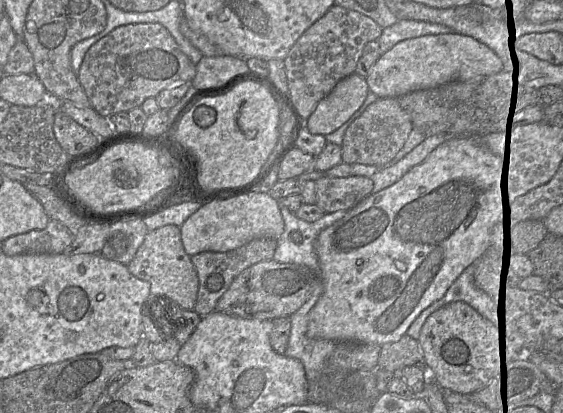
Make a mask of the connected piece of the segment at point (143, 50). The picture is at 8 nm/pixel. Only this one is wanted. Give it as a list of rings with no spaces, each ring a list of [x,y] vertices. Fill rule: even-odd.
[[[136,23],[115,28],[86,52],[77,78],[92,108],[109,118],[141,107],[150,97],[174,84],[190,83],[196,65],[181,51],[173,36],[159,23]]]

